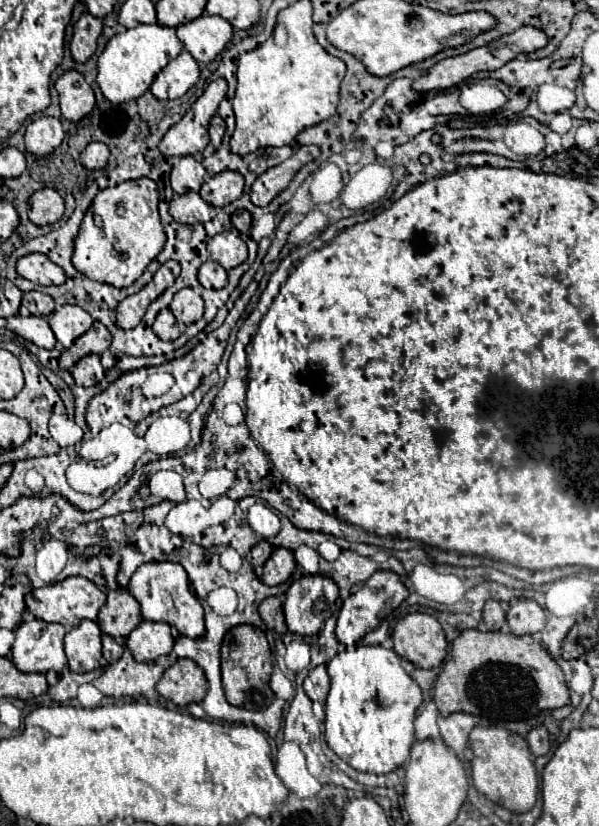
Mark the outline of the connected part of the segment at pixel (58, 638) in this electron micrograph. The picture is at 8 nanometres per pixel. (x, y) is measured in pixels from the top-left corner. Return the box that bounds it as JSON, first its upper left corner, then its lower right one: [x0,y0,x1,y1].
[13,619,67,673]

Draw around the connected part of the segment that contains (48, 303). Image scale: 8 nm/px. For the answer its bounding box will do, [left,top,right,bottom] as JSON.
[33,291,55,317]

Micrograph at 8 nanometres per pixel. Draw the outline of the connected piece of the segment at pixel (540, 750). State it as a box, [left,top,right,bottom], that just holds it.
[525,725,551,757]

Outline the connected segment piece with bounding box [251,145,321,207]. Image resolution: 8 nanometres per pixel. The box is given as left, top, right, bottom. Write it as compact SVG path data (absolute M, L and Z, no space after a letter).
M307 145L301 147L293 153L293 157L289 157L287 161L279 163L277 167L267 169L261 177L257 177L257 181L251 185L251 201L259 207L267 207L281 191L287 189L287 185L291 183L291 179L295 177L295 173L307 165L309 161L317 159L321 153L321 149L317 145Z

